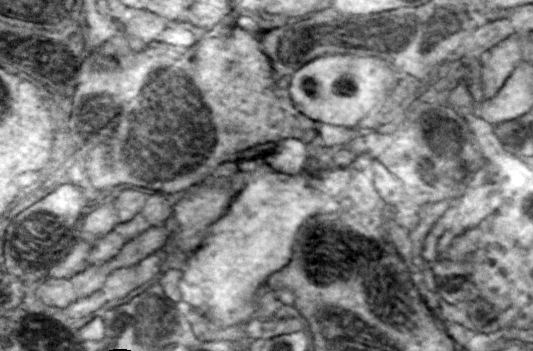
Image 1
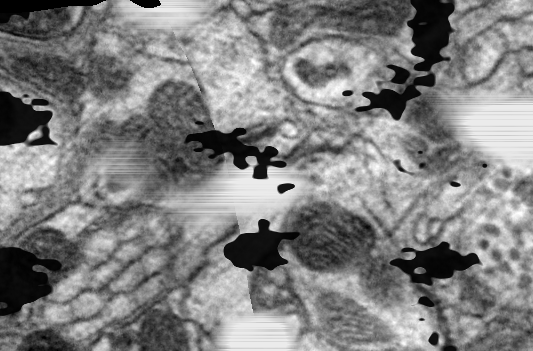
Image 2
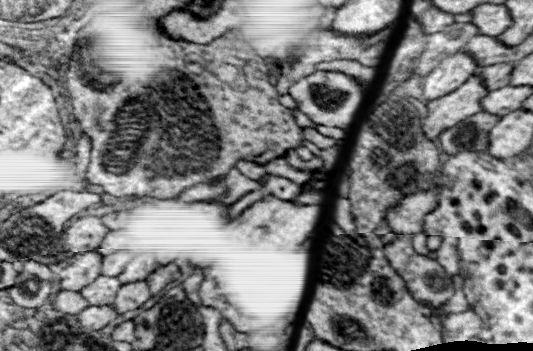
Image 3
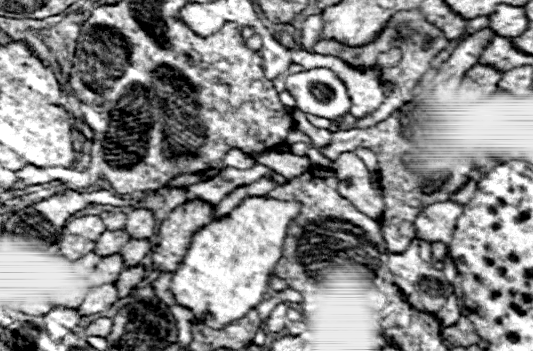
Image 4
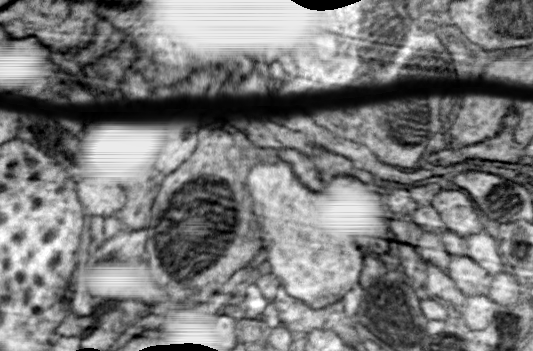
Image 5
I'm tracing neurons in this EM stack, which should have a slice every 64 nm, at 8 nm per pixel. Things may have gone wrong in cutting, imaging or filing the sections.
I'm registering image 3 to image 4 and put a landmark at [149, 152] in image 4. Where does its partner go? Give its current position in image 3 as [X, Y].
[153, 158]

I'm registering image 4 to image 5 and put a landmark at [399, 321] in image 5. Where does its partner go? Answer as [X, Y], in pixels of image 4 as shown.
[134, 338]

